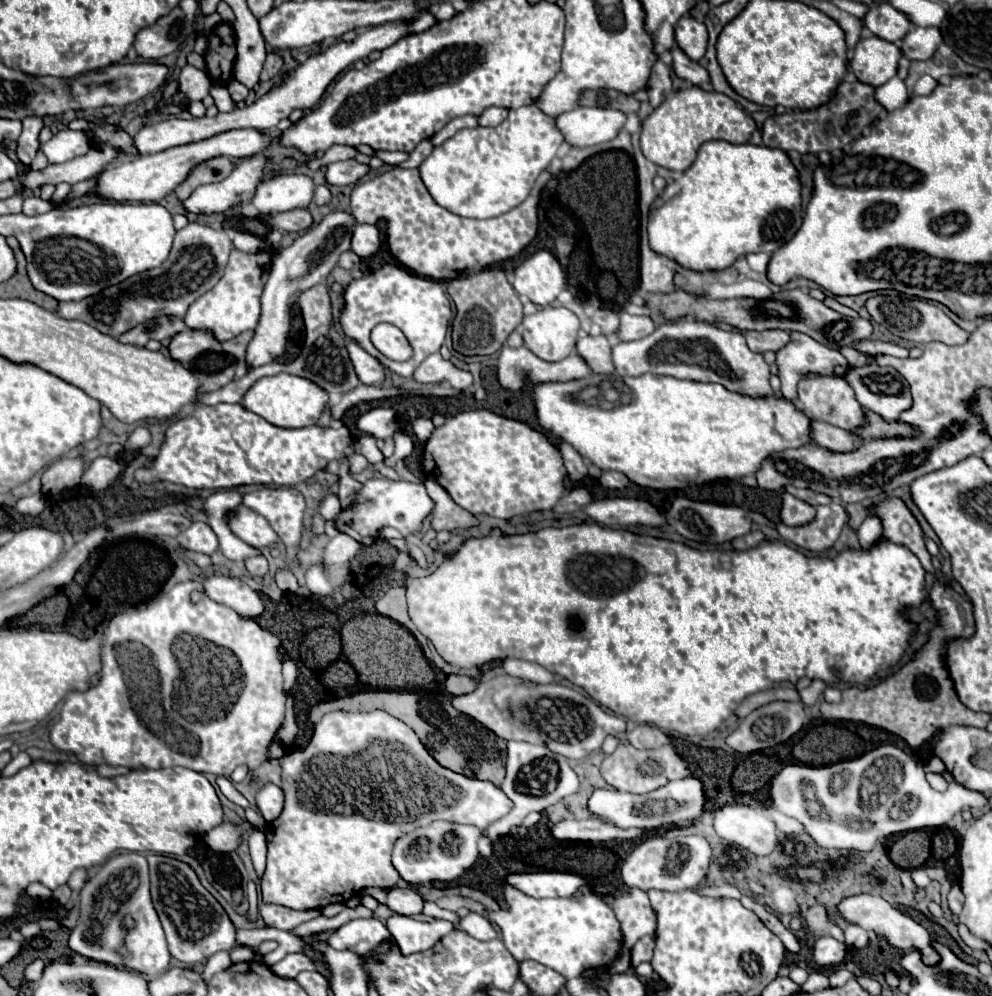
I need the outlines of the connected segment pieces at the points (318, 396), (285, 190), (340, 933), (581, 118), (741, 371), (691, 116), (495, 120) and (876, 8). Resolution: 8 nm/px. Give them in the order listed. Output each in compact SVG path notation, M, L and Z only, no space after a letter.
M277 374L257 380L247 390L241 404L243 408L247 408L247 412L255 412L257 416L263 416L267 422L279 428L305 428L305 426L313 426L319 420L327 404L327 394L317 384L305 378L293 374Z
M279 174L259 184L253 206L259 212L287 212L293 208L307 208L313 198L313 190L315 184L305 174Z
M369 918L369 920L351 920L347 924L343 924L341 928L337 928L331 936L329 936L329 944L337 950L349 948L353 952L357 952L359 956L369 956L371 950L381 942L391 938L389 930L377 920L377 918Z
M583 108L563 112L555 118L555 126L563 132L567 144L589 148L617 136L625 124L625 114L611 108Z
M671 320L641 340L619 342L613 346L613 364L619 376L643 376L651 372L681 380L717 382L749 396L773 394L769 386L769 366L763 354L751 352L741 332L727 332L707 322Z
M691 86L663 100L663 104L643 120L641 150L645 158L655 162L657 166L683 172L693 164L703 142L725 140L731 144L745 144L751 140L753 130L753 118L729 96L723 96L719 92L705 92L699 86Z
M487 108L479 116L479 126L497 126L507 118L507 108Z
M887 2L887 4L871 4L869 12L863 18L863 24L877 38L883 38L887 42L897 44L907 34L911 20L907 18L907 14L899 12L897 8L893 8Z

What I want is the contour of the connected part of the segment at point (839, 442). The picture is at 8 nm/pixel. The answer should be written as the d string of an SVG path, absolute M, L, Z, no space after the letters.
M813 420L811 426L813 426L813 444L815 446L825 446L829 450L847 452L847 450L853 450L859 440L853 432L835 428L823 420Z

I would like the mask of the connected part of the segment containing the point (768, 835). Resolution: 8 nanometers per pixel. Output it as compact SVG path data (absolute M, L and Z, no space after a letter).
M729 804L715 812L715 832L728 845L742 846L755 856L769 856L777 848L777 826L761 810Z

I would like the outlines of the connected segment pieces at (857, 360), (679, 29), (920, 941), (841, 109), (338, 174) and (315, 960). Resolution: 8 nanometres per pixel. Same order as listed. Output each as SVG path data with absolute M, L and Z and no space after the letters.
M847 346L847 348L841 348L839 352L841 352L841 354L847 358L847 362L849 362L851 366L865 366L869 358L871 358L871 360L877 360L877 356L871 356L871 354L859 352L859 350L851 348L851 346Z
M683 16L679 24L675 24L675 42L691 60L701 60L707 48L705 24L691 16Z
M859 894L859 896L851 896L851 898L845 898L839 902L837 906L837 912L839 916L845 920L845 922L851 922L851 924L857 924L865 930L873 930L877 936L885 938L891 946L899 948L899 950L919 950L923 954L923 962L933 966L939 962L939 954L931 948L931 940L929 940L929 932L917 924L915 920L911 920L909 916L901 914L897 908L893 908L887 900L883 900L881 896L871 896L871 894Z
M841 82L835 90L835 96L829 102L811 108L811 110L787 110L785 114L777 114L765 120L763 124L763 144L769 148L779 148L783 152L797 150L801 154L807 152L831 152L835 148L843 148L847 142L857 138L865 126L869 126L881 114L881 106L873 98L873 86L863 82Z
M357 160L335 162L327 166L327 182L333 186L347 186L359 182L369 172L367 164L359 164Z
M290 953L270 967L273 973L283 978L295 979L299 972L304 970L318 971L327 977L329 968L325 962L315 955L307 955L303 953Z

